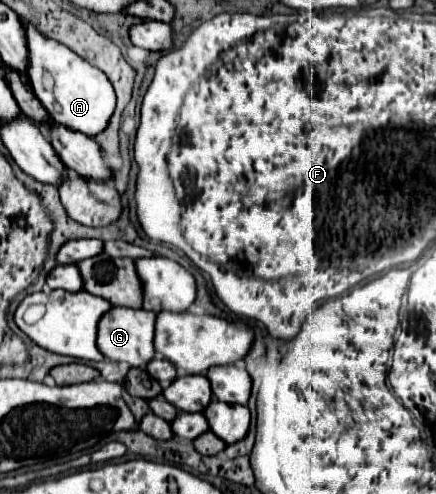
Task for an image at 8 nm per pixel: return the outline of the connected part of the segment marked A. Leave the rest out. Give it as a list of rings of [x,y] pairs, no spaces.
[[[24,24],[24,28],[28,34],[30,48],[28,78],[36,98],[42,102],[42,106],[48,110],[56,124],[96,138],[100,132],[108,128],[108,122],[116,108],[116,94],[106,74],[84,62],[84,58],[68,50],[64,44],[56,44],[54,40],[44,38],[34,26]]]

